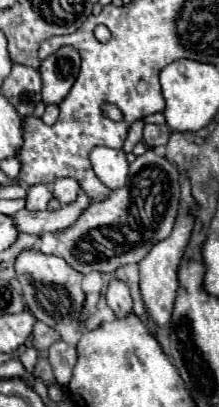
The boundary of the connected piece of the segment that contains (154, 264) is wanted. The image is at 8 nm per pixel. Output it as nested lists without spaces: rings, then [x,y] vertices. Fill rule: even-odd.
[[[185,215],[185,217],[177,217],[175,227],[171,231],[171,235],[163,241],[159,241],[141,261],[139,261],[139,289],[141,289],[141,297],[143,303],[147,307],[147,313],[151,315],[151,321],[155,323],[155,327],[163,327],[169,323],[171,319],[171,311],[173,311],[173,303],[175,303],[175,293],[177,293],[177,269],[185,251],[185,245],[189,241],[189,233],[193,229],[193,217]]]

